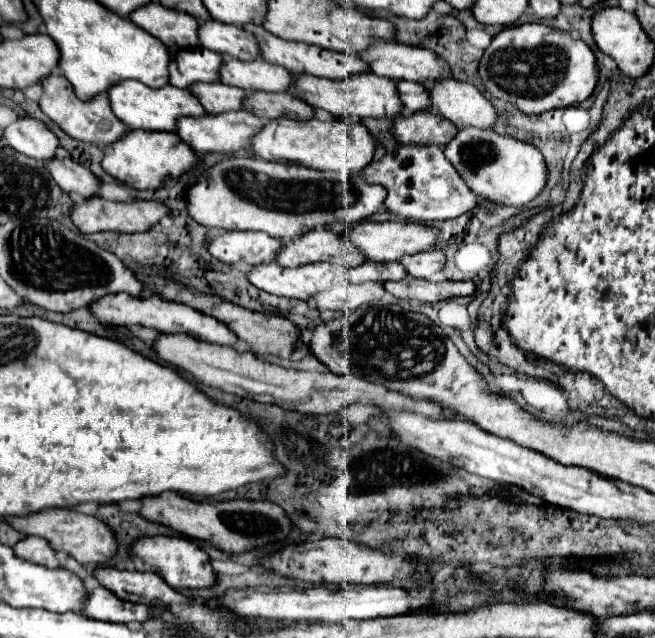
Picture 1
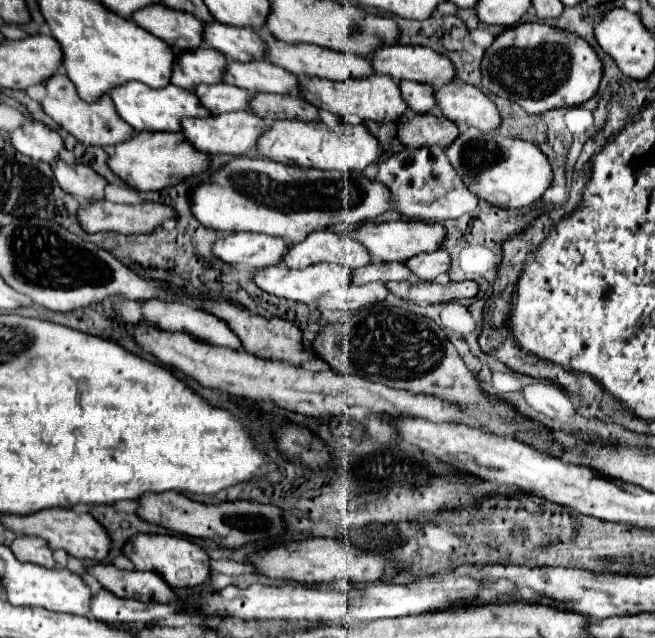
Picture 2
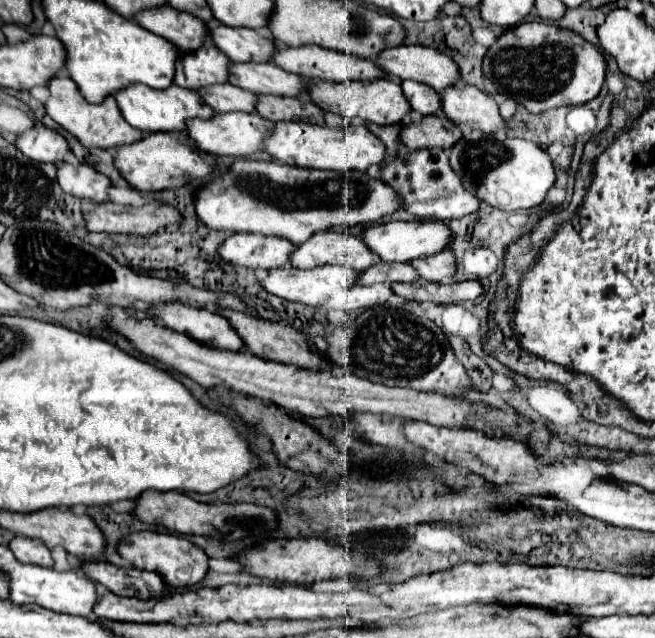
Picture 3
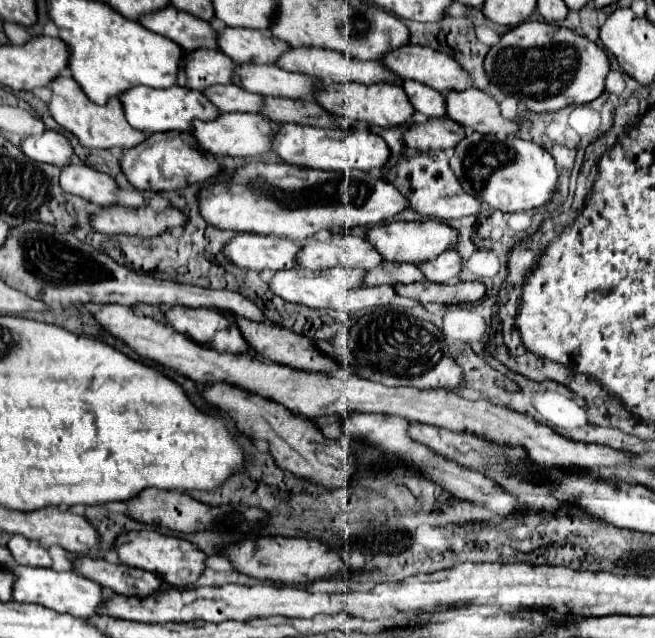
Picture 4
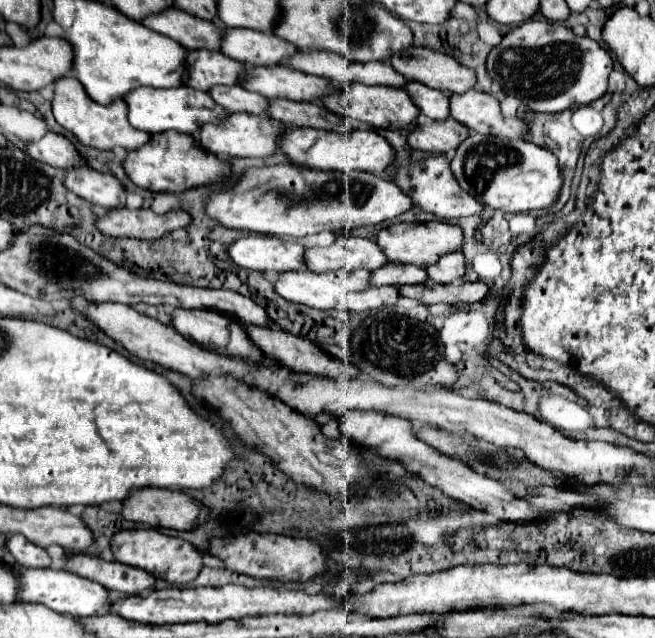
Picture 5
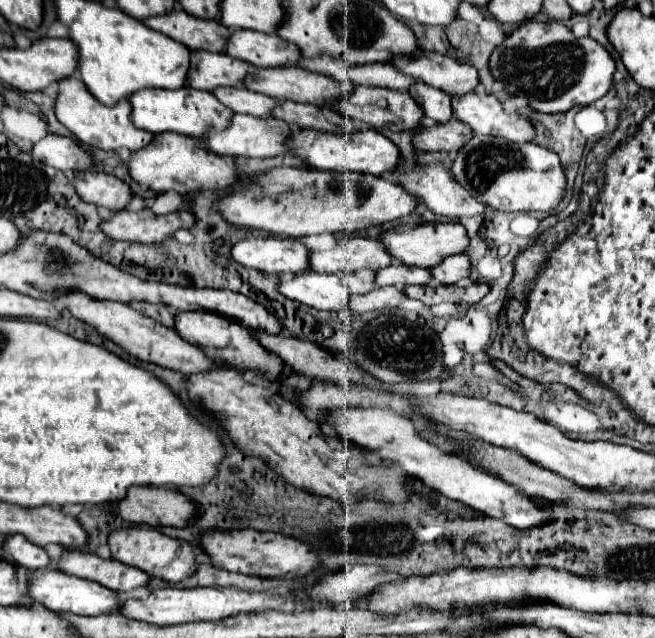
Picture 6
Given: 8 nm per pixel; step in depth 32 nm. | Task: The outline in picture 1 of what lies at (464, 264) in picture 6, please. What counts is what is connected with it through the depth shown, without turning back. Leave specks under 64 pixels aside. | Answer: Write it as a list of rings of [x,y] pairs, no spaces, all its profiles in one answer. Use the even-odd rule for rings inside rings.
[[[432,250],[432,252],[420,252],[412,256],[404,256],[400,264],[408,270],[410,276],[414,278],[434,278],[438,272],[442,272],[446,264],[446,256],[442,250]]]

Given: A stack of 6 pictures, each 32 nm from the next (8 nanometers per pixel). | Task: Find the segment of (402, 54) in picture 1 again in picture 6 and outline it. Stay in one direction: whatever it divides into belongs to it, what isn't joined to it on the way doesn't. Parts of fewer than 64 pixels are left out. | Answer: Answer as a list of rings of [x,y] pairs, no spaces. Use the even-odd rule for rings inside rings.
[[[420,50],[416,52],[416,56],[400,56],[392,62],[404,74],[414,76],[450,96],[464,96],[476,90],[476,86],[480,84],[476,68],[436,52]]]

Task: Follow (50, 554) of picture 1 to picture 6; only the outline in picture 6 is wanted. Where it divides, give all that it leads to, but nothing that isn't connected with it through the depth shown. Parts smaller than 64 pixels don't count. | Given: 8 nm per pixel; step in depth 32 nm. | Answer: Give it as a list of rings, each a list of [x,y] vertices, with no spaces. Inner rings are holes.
[[[20,534],[6,536],[6,538],[4,538],[4,544],[2,544],[2,550],[4,550],[4,554],[8,554],[16,564],[20,564],[20,566],[24,566],[24,568],[30,568],[30,570],[38,570],[38,568],[50,564],[50,558],[48,558],[48,554],[44,552],[44,548],[32,544],[30,540],[26,540],[26,538],[20,536]]]

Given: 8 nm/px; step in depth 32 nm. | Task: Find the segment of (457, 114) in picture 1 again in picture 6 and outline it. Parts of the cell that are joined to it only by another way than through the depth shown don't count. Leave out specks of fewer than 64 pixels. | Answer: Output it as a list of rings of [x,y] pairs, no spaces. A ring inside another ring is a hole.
[[[468,92],[464,96],[452,98],[454,116],[468,124],[476,134],[500,136],[510,142],[526,144],[534,142],[536,128],[532,126],[530,118],[514,112],[506,112],[502,102],[492,94],[478,94]]]

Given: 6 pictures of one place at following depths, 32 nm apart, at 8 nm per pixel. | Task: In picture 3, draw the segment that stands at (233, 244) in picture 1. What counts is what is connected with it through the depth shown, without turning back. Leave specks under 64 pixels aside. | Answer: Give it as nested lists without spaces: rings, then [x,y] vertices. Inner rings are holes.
[[[240,232],[232,234],[226,242],[222,242],[218,252],[234,266],[244,266],[252,270],[272,270],[290,266],[288,260],[292,256],[292,248],[296,248],[296,244],[292,244],[290,240]]]

